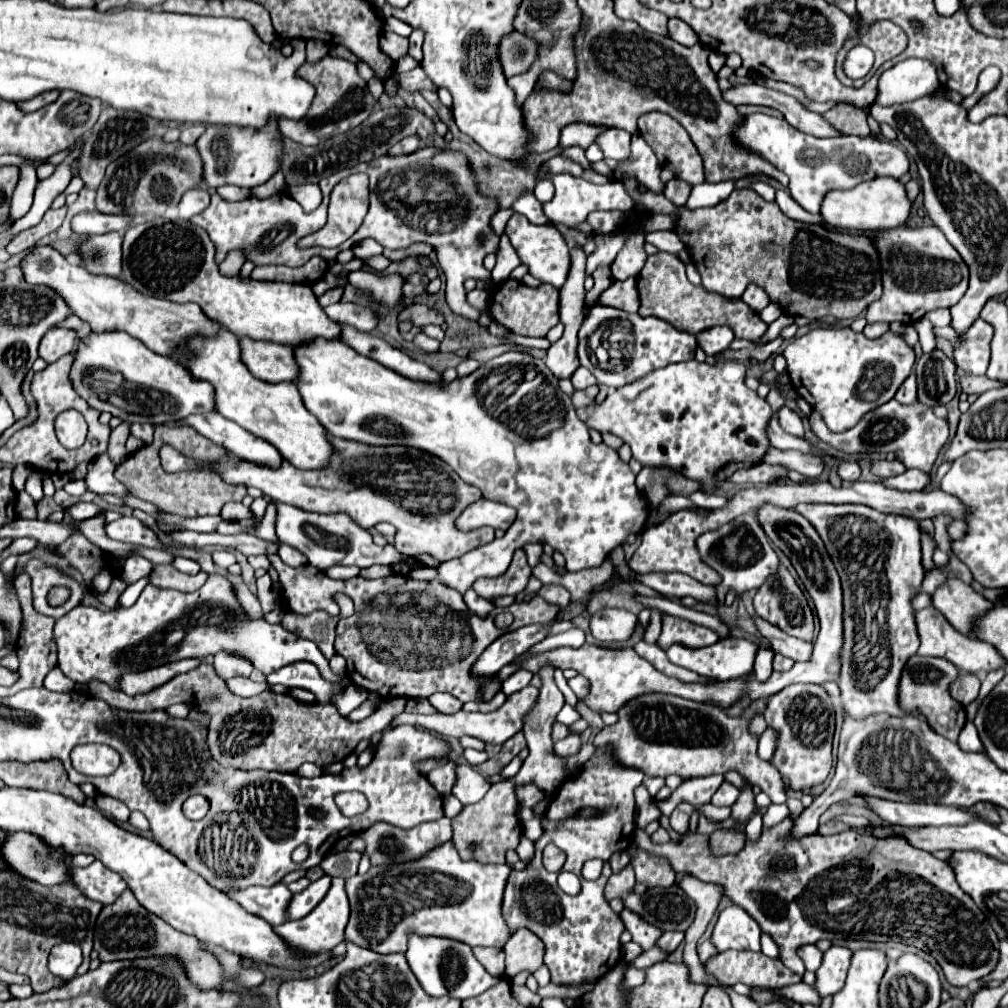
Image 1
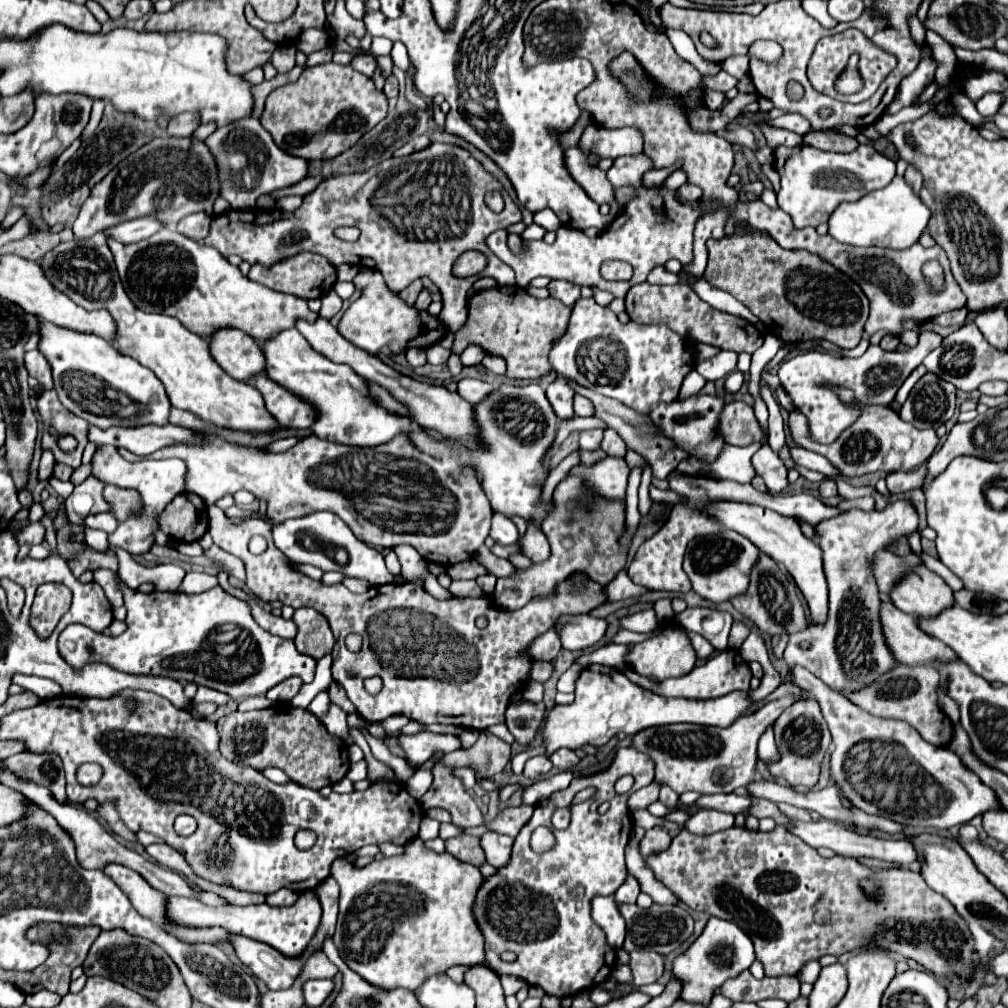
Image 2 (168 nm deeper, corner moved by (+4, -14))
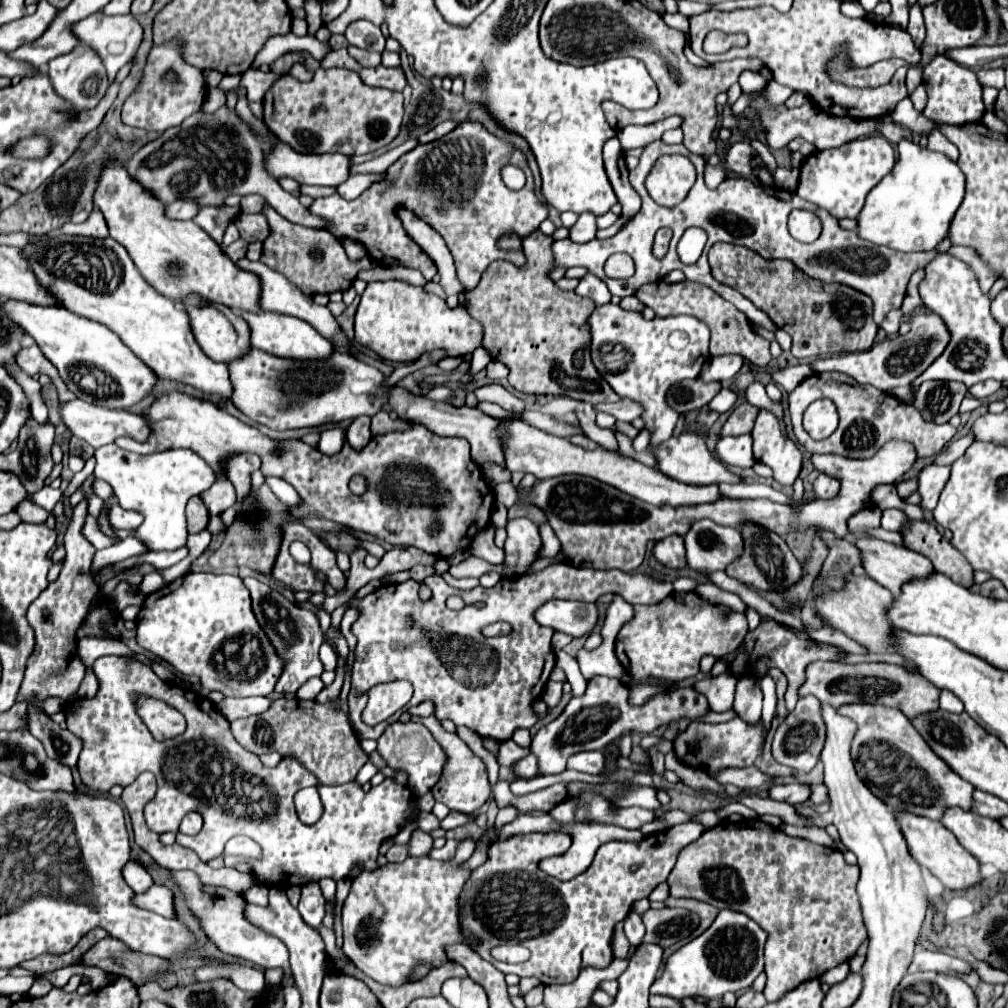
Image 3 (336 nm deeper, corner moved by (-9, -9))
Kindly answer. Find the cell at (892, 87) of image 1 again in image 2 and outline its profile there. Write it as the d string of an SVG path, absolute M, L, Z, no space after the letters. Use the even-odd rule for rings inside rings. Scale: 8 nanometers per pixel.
M927 55L927 59L923 59L923 63L919 63L919 69L915 69L911 75L907 75L899 87L897 93L893 97L893 101L887 105L885 113L895 115L897 111L901 111L903 107L915 105L919 101L919 97L923 95L923 91L933 83L935 79L935 61L931 55Z

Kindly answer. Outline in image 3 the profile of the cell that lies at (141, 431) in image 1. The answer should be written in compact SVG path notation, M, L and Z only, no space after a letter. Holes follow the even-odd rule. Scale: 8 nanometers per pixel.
M108 444L94 450L96 468L94 476L106 480L120 506L140 510L144 514L142 526L136 530L136 538L146 544L148 550L178 550L186 546L186 502L208 490L216 480L216 472L192 450L166 450L156 454L132 454L120 450L116 444Z

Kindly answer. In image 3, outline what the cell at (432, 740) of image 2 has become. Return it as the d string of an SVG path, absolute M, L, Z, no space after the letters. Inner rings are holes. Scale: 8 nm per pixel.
M392 722L378 738L376 752L386 760L386 766L392 770L402 770L408 774L408 786L416 798L424 796L432 790L432 786L440 780L445 765L445 753L441 746L428 732L428 728L420 722Z

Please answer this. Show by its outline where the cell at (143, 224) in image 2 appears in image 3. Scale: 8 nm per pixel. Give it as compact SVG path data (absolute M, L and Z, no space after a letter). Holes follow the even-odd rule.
M176 200L176 202L168 204L166 210L168 210L168 216L170 218L192 220L200 212L200 206L196 202L192 202L192 200Z

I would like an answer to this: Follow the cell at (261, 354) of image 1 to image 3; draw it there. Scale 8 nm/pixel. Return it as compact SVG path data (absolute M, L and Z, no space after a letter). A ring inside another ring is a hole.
M188 294L188 298L184 298L182 306L190 318L192 334L208 358L212 358L216 362L230 362L232 358L244 354L244 350L248 350L248 346L250 346L248 324L242 318L234 316L230 308L206 302L198 294Z

